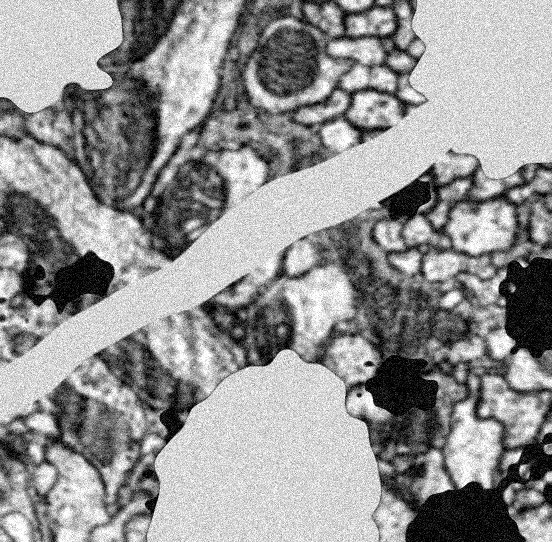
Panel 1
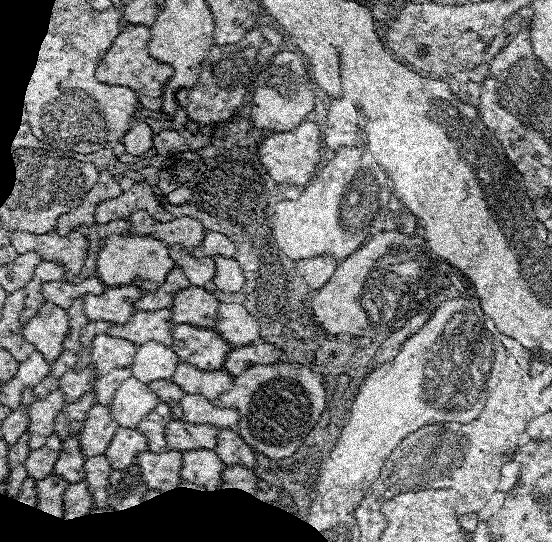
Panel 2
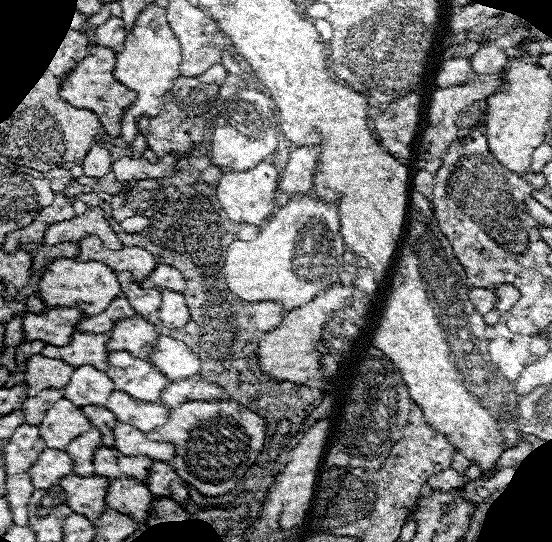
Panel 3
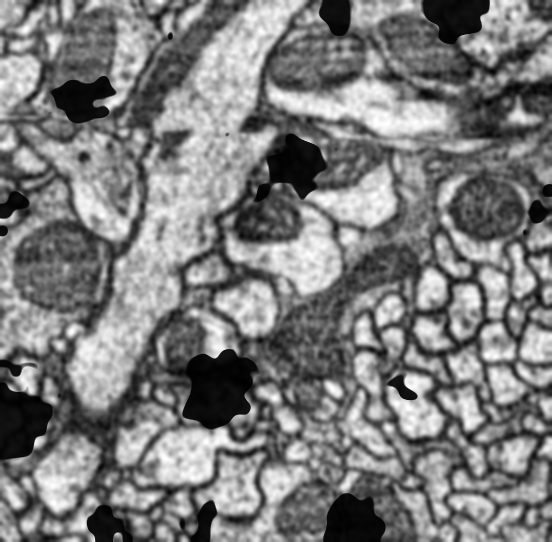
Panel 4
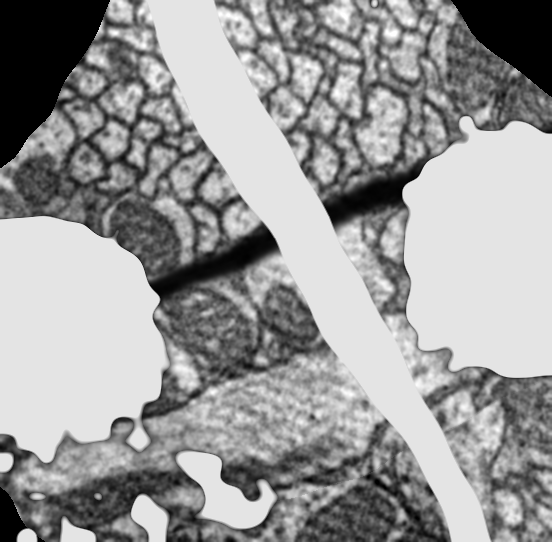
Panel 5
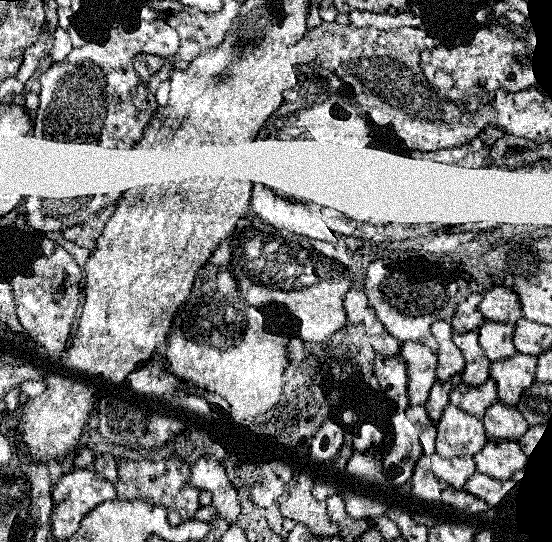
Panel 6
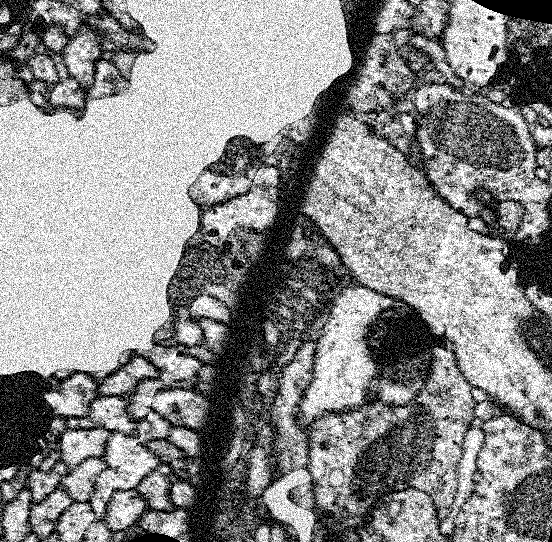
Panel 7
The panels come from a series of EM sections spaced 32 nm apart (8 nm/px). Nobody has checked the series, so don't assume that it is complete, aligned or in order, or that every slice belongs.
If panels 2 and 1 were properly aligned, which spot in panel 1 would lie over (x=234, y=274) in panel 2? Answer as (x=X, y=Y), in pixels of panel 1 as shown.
(x=384, y=235)

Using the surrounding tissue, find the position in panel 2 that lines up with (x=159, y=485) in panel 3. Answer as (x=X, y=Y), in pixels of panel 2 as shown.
(x=226, y=452)

